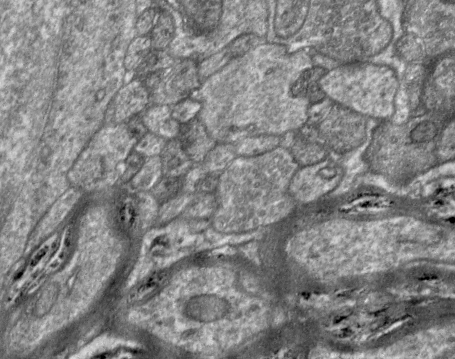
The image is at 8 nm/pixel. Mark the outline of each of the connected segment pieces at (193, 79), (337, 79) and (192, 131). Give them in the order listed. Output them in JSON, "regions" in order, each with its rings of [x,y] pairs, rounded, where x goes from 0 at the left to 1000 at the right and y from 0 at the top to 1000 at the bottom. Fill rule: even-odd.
{"regions":[[[[413,162],[389,167],[330,251],[330,287],[378,298],[413,273],[418,256],[444,228],[435,209],[433,170]]],[[[789,170],[716,198],[701,220],[703,248],[734,287],[791,315],[804,326],[855,337],[866,318],[866,273],[877,245],[877,226],[866,195],[846,181]]],[[[433,329],[398,345],[393,390],[426,457],[442,457],[455,426],[477,401]]]]}

